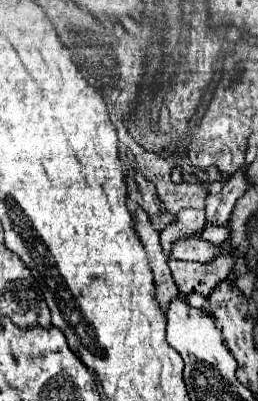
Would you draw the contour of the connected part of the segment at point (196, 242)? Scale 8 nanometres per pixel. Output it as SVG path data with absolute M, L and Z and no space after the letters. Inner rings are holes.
M178 239L172 243L170 249L170 257L178 257L178 259L186 259L186 261L198 261L198 263L206 263L210 261L216 253L220 251L220 247L202 241L202 239Z

